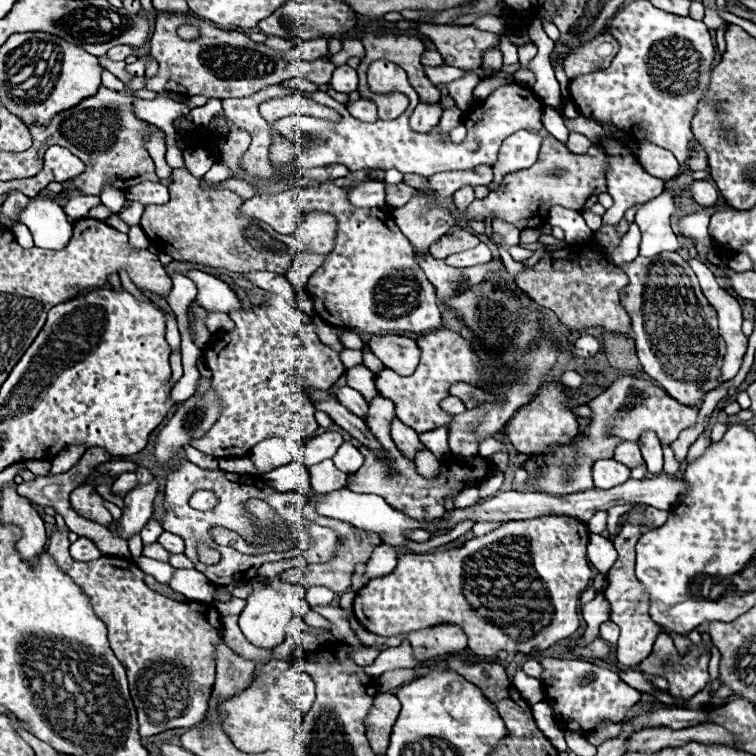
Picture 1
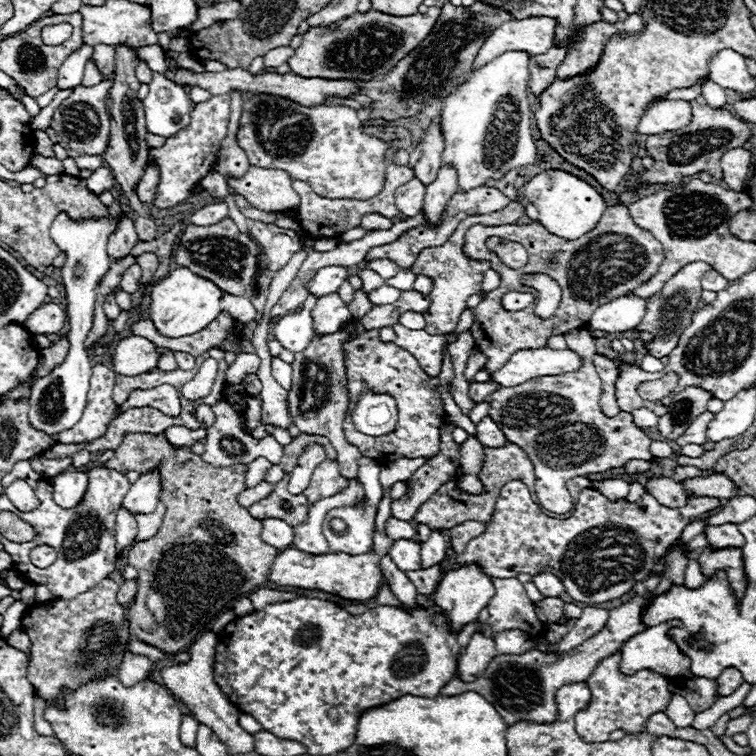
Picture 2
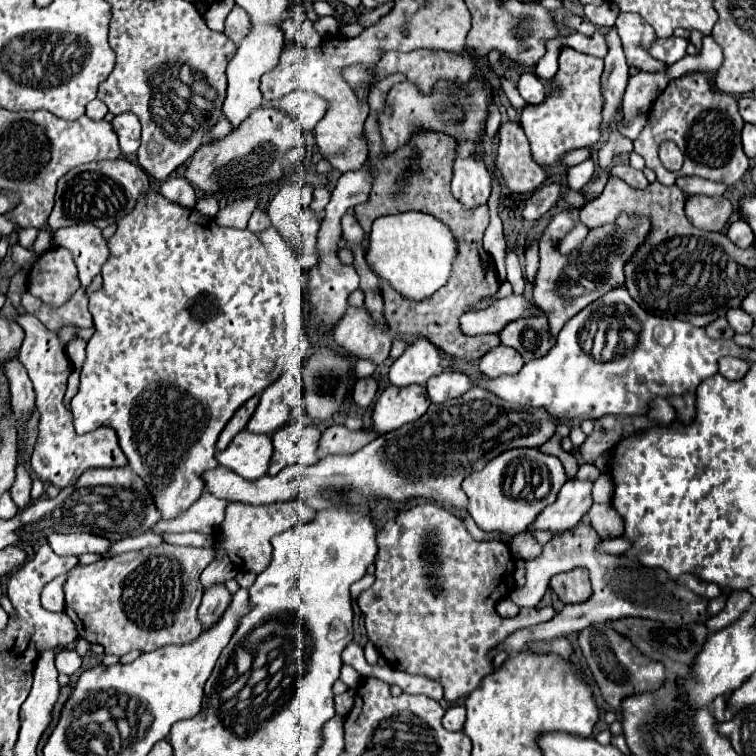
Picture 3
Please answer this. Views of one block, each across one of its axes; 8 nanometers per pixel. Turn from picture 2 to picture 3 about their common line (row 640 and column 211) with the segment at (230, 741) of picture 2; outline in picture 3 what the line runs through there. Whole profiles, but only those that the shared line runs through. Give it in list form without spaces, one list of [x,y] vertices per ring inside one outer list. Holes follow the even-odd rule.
[[[204,196],[204,198],[200,198],[200,200],[198,200],[196,210],[198,210],[200,214],[204,214],[204,216],[214,218],[214,216],[216,216],[216,212],[218,212],[218,200],[216,200],[214,196]]]

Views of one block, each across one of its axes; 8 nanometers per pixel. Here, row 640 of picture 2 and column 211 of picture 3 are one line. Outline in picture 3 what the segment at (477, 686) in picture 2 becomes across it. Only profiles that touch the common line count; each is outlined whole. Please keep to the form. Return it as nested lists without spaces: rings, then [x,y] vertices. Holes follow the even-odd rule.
[[[214,584],[204,592],[202,606],[198,610],[198,616],[200,616],[200,622],[204,624],[204,628],[210,628],[212,624],[216,624],[220,620],[220,616],[228,608],[230,600],[232,600],[232,594],[226,590],[224,584]]]

